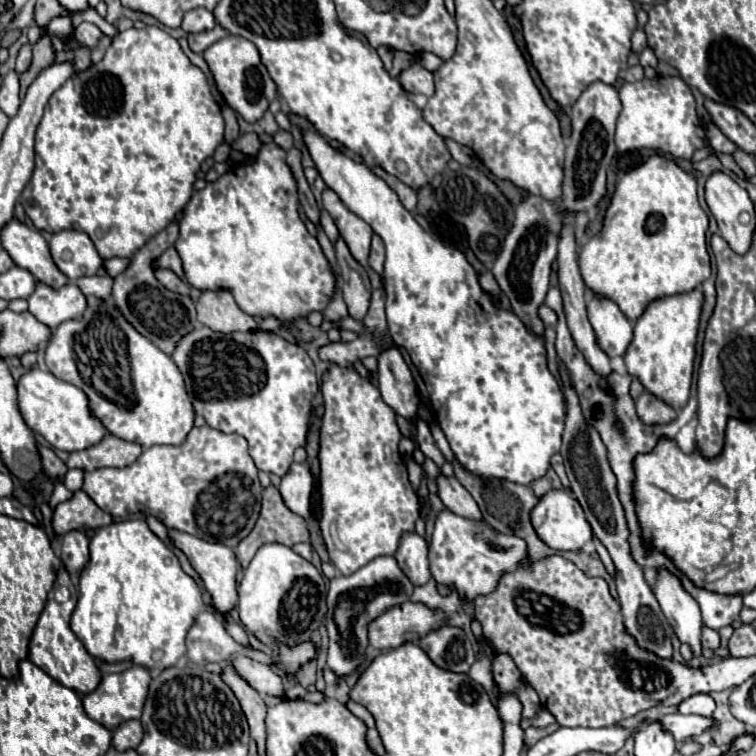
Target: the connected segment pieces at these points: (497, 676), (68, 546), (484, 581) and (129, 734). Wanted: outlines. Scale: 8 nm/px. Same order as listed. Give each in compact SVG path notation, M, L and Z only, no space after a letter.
M499 654L493 658L493 680L497 682L499 694L513 694L523 684L521 672L507 654Z
M71 530L63 536L61 560L65 562L71 576L79 576L81 570L85 568L85 564L89 560L89 548L87 546L89 546L89 540L79 530Z
M441 510L435 518L431 544L429 544L429 568L439 584L455 588L461 596L481 596L497 588L503 574L515 572L529 558L527 542L515 534L501 534L485 520L473 520Z
M129 720L123 722L115 734L113 734L113 746L117 750L129 750L129 748L137 748L139 742L143 738L143 728L139 720Z

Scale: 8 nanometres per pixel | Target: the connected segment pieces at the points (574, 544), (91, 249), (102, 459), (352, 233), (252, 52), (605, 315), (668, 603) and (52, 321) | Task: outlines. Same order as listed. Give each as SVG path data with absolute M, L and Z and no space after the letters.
M565 490L545 492L531 510L531 524L537 536L553 550L581 550L585 542L591 542L591 526L579 502Z
M75 230L57 232L53 234L49 248L57 268L69 280L77 280L81 276L93 276L103 264L101 256L95 250L95 244L85 232Z
M107 434L101 442L85 450L71 452L67 466L81 468L81 470L97 470L105 466L125 468L133 464L139 454L141 454L141 446L133 442L121 442L121 438L113 438L111 434Z
M331 188L323 190L323 208L335 220L341 232L341 238L347 242L351 254L363 266L367 266L367 256L369 256L369 246L371 246L371 236L373 236L371 226L365 224L361 218L357 218L357 214L353 214Z
M229 34L229 36L221 38L219 42L215 42L213 46L209 46L203 52L203 56L205 56L205 62L209 64L209 70L213 72L219 92L223 94L227 104L239 116L243 116L247 122L257 122L277 96L277 86L271 80L271 76L267 74L267 68L263 66L261 58L259 58L257 46L243 36Z
M587 298L589 322L595 330L599 348L609 356L623 356L629 342L633 340L633 326L619 310L619 306L605 298Z
M659 570L655 598L679 642L689 644L693 656L701 656L701 612L697 602L683 590L679 578L667 570Z
M37 282L35 292L27 298L27 302L29 312L49 328L59 326L65 320L81 318L81 310L85 310L85 296L73 282L57 290Z

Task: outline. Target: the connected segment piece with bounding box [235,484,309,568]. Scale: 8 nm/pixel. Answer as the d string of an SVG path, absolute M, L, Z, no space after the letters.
M273 484L263 490L261 514L255 528L235 548L235 556L239 556L237 560L241 568L247 568L253 554L269 542L279 542L289 548L299 542L309 542L305 520L285 506L279 490Z

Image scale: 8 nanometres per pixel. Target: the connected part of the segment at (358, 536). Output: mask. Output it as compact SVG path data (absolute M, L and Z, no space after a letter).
M331 364L329 370L325 370L325 374L323 374L321 392L323 392L323 402L325 402L325 414L323 414L323 424L321 424L321 432L319 432L319 468L321 468L321 472L319 472L319 528L321 528L321 536L323 536L323 542L325 542L325 548L329 552L331 564L343 576L349 576L349 574L357 572L361 566L369 564L377 556L395 554L401 534L415 528L415 520L419 518L419 504L417 504L417 494L413 492L413 488L409 484L409 478L407 478L407 466L405 466L405 462L403 462L403 458L399 454L401 432L399 432L397 422L395 422L395 414L381 400L379 388L373 386L367 378L361 378L353 366L343 368L339 364Z

